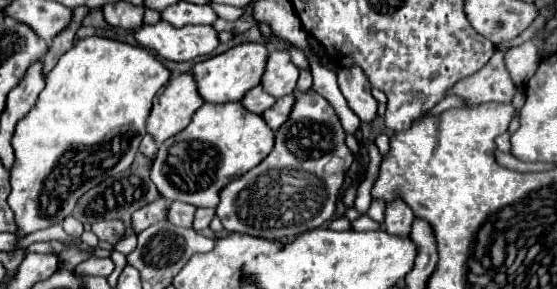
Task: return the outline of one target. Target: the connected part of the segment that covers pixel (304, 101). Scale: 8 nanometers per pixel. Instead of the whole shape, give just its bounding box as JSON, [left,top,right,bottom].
[216,89,354,241]

